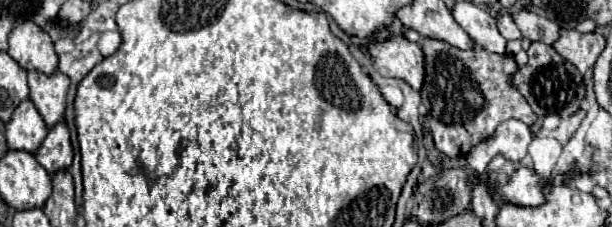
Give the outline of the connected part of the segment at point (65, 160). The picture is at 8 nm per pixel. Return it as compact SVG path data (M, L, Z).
M63 122L49 130L49 134L43 140L41 148L37 150L35 158L49 174L55 174L59 170L67 170L71 166L73 148L71 148L71 140L69 140L69 130Z

